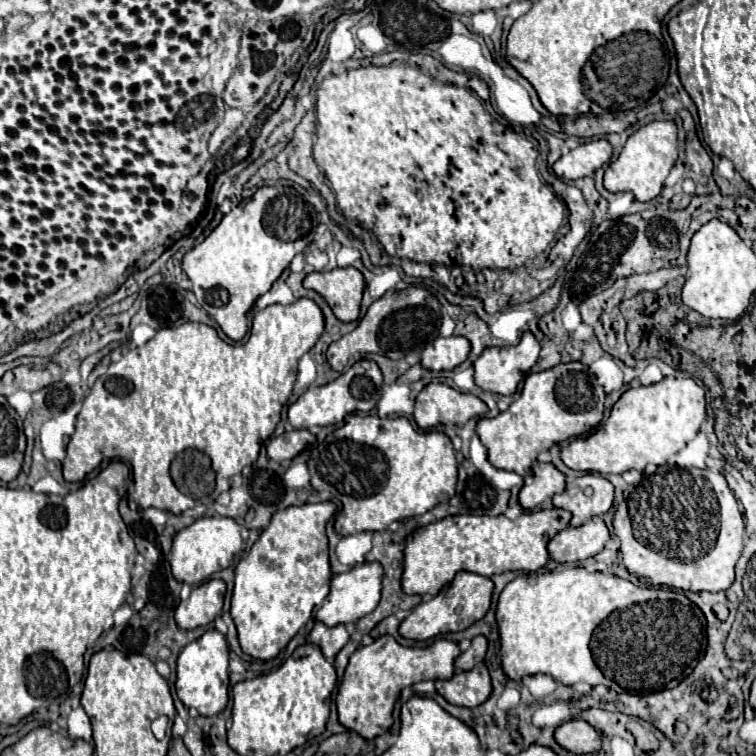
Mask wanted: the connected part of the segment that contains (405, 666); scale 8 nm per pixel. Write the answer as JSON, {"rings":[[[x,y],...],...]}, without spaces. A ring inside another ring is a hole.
{"rings":[[[380,636],[368,646],[360,646],[346,666],[342,684],[338,686],[338,716],[340,724],[358,732],[366,740],[384,734],[392,726],[392,710],[404,686],[412,686],[422,680],[446,680],[454,674],[454,660],[460,648],[452,640],[436,640],[426,648],[402,646],[392,636]]]}

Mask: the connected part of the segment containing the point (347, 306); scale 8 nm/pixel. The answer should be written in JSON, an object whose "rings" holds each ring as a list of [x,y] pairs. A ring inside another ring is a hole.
{"rings":[[[348,266],[328,272],[310,272],[304,278],[304,286],[324,296],[338,320],[352,322],[360,316],[360,302],[364,292],[364,276],[360,270]]]}

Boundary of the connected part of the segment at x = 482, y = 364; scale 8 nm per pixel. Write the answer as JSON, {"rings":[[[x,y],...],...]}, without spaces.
{"rings":[[[526,332],[516,346],[486,348],[474,362],[474,380],[482,390],[510,396],[528,376],[540,356],[540,344]]]}

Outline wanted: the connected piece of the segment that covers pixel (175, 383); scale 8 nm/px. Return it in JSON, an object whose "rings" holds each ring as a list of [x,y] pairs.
{"rings":[[[298,298],[288,306],[272,304],[256,312],[246,344],[228,344],[218,336],[216,328],[200,322],[184,322],[176,328],[158,330],[156,336],[144,346],[126,352],[118,362],[110,364],[106,374],[92,386],[66,448],[66,458],[62,462],[64,480],[82,482],[86,474],[102,464],[102,460],[118,458],[132,466],[134,495],[129,495],[127,500],[130,509],[154,506],[172,514],[193,508],[196,506],[194,500],[210,496],[216,488],[214,472],[218,472],[218,488],[228,490],[232,478],[240,474],[244,466],[256,462],[262,442],[270,438],[280,422],[282,406],[288,402],[296,382],[298,360],[316,344],[322,332],[324,314],[310,298]]]}

